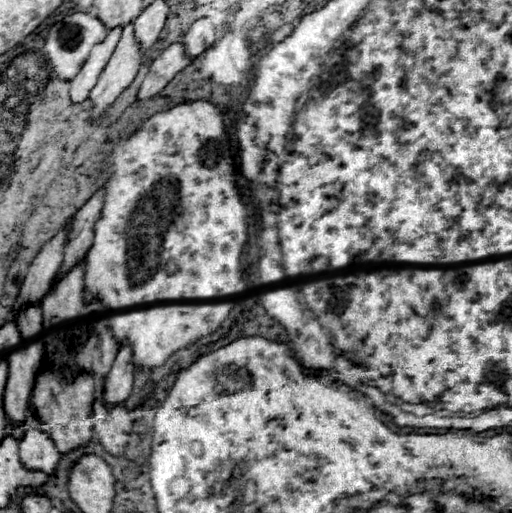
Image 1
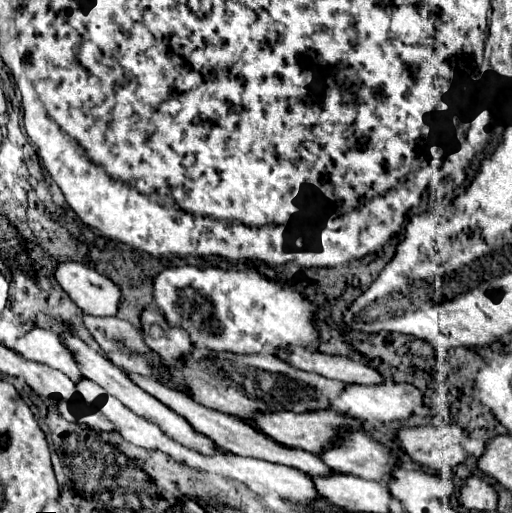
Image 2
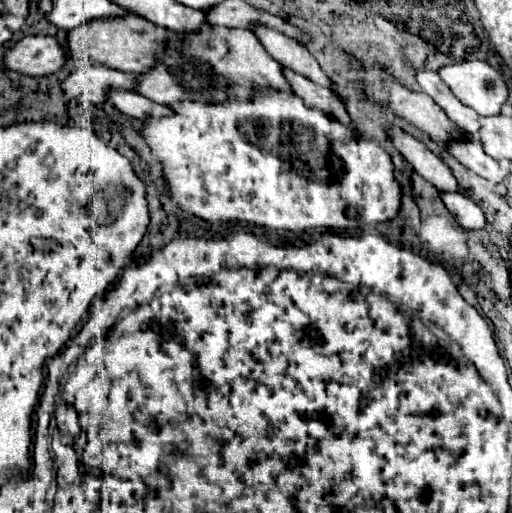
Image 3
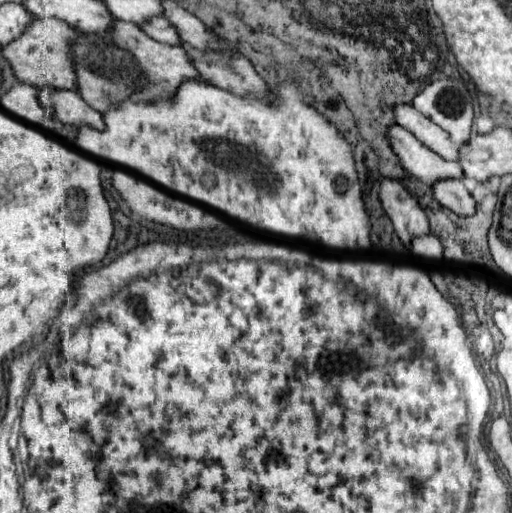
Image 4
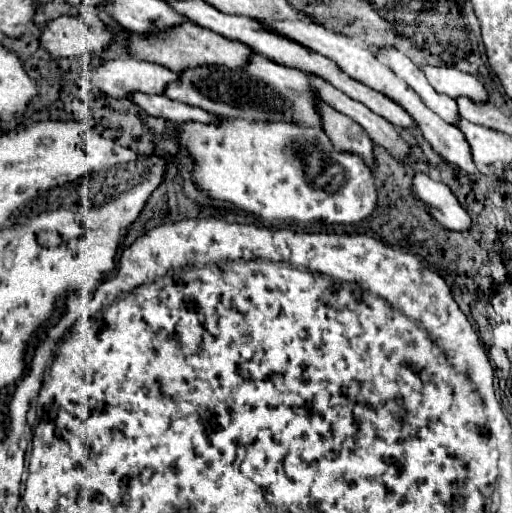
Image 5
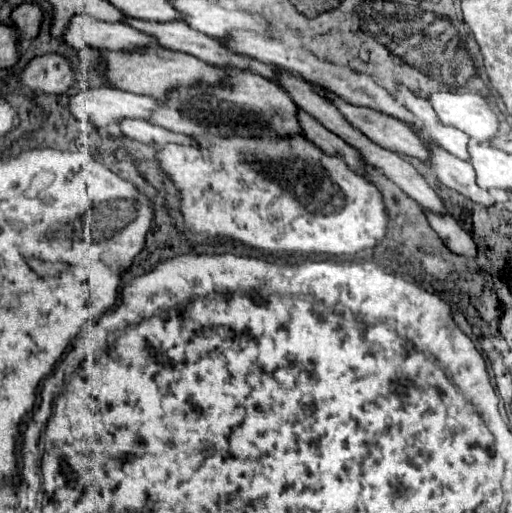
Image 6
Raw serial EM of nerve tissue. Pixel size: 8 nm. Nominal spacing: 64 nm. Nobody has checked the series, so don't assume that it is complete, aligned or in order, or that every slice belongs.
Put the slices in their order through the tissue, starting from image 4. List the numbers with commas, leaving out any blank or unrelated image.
4, 1, 3, 6, 5, 2

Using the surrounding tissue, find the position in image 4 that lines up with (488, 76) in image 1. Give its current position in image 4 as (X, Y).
(360, 495)

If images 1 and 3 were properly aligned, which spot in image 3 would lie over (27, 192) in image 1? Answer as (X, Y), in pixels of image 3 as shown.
(341, 25)

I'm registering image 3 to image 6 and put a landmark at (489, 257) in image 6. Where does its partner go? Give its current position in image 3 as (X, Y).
(494, 226)

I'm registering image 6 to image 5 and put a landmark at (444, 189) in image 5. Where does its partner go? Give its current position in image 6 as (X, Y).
(446, 213)

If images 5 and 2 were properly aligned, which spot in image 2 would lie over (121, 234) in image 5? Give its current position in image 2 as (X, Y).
(400, 246)

